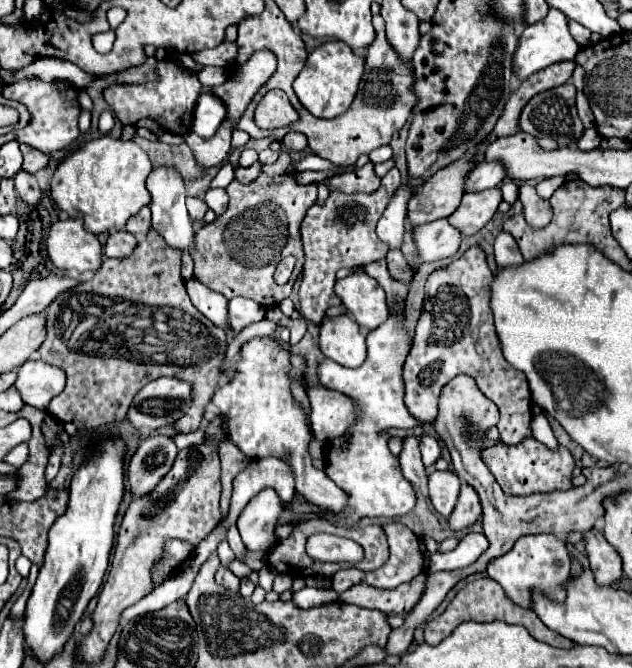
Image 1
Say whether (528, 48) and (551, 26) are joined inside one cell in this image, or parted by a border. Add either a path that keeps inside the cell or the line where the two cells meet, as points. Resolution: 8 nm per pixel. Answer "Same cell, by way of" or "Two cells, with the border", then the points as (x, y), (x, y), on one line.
Same cell, by way of (540, 43)

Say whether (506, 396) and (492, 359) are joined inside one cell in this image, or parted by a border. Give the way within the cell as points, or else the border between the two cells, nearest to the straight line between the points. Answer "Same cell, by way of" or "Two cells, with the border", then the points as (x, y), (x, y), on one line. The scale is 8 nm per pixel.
Same cell, by way of (503, 378)

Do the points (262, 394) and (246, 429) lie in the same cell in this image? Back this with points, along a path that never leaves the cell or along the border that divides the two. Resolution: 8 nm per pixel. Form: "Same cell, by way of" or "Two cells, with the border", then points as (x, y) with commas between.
Same cell, by way of (255, 412)

